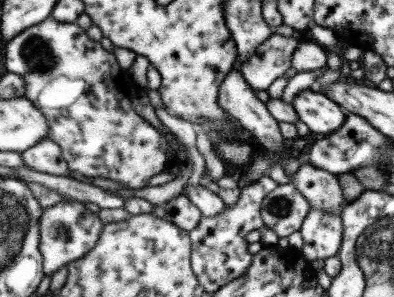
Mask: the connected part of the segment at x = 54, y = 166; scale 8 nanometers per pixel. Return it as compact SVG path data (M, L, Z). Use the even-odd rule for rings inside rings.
M49 138L26 148L20 155L24 164L37 172L57 176L69 176L71 172L63 158L61 147Z

